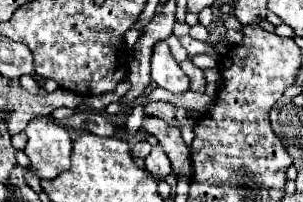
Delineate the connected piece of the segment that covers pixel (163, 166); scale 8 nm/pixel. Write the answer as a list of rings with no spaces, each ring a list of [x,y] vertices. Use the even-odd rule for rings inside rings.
[[[154,145],[152,153],[144,161],[146,161],[146,171],[152,173],[152,175],[156,175],[156,177],[160,177],[160,179],[166,179],[170,175],[170,171],[172,171],[170,169],[170,161],[164,155],[164,151],[162,151],[160,145]]]

